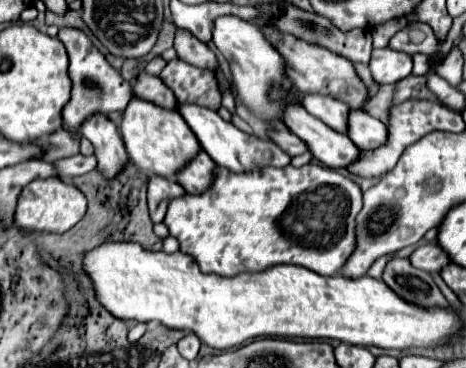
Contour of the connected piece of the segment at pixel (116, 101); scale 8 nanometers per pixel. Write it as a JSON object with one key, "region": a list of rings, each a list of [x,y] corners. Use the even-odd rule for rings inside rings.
{"region":[[[61,26],[59,28],[59,40],[65,44],[69,54],[69,74],[73,80],[71,90],[71,102],[67,104],[67,110],[63,110],[63,126],[69,130],[79,130],[81,122],[85,122],[95,112],[115,112],[125,110],[127,104],[135,98],[133,84],[127,84],[121,74],[107,62],[107,58],[99,52],[99,48],[93,46],[89,36],[73,26]]]}

